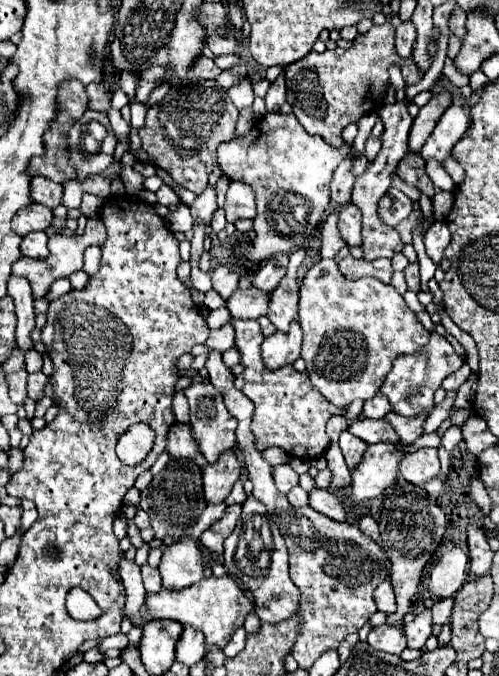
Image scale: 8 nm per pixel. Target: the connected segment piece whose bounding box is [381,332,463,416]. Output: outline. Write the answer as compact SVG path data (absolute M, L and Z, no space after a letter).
M431 332L431 338L423 348L419 348L413 354L403 354L401 358L397 358L393 370L389 372L381 386L381 394L389 398L393 412L401 416L417 416L421 412L431 412L435 406L433 402L435 390L441 386L443 378L453 374L461 364L463 358L453 350L453 346L443 336Z

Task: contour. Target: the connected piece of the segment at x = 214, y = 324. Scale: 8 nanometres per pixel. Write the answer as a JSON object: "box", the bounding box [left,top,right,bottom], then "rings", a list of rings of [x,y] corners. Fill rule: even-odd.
{"box":[205,306,231,330],"rings":[[[223,306],[223,308],[211,310],[211,312],[207,314],[207,318],[205,318],[205,324],[207,324],[209,330],[215,330],[215,328],[221,328],[223,324],[227,324],[229,320],[231,320],[231,318],[229,318],[229,310],[225,310],[225,306]]]}

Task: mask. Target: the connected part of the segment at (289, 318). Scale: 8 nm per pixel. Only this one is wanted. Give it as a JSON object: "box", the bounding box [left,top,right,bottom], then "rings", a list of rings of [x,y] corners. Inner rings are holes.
{"box":[269,250,307,332],"rings":[[[295,250],[289,254],[289,268],[285,278],[279,282],[277,290],[273,290],[269,298],[269,320],[275,324],[277,330],[287,332],[289,324],[297,318],[297,306],[299,306],[299,284],[297,284],[297,268],[305,260],[307,252]]]}

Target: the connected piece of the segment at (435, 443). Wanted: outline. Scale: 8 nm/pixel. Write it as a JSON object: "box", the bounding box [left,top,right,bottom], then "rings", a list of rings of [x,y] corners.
{"box":[397,433,441,452],"rings":[[[436,433],[424,434],[413,444],[402,444],[397,443],[397,450],[403,450],[403,452],[415,452],[420,448],[424,447],[434,447],[438,448],[441,444],[441,437]]]}

